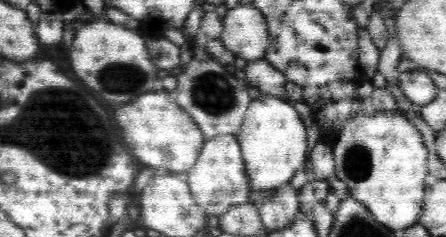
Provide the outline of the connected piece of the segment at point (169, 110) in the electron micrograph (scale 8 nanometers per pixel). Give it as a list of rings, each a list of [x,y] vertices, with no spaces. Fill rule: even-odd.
[[[166,91],[144,93],[136,101],[118,107],[114,117],[122,131],[122,142],[136,163],[160,167],[160,171],[186,174],[196,164],[206,140],[192,116],[180,109]]]

